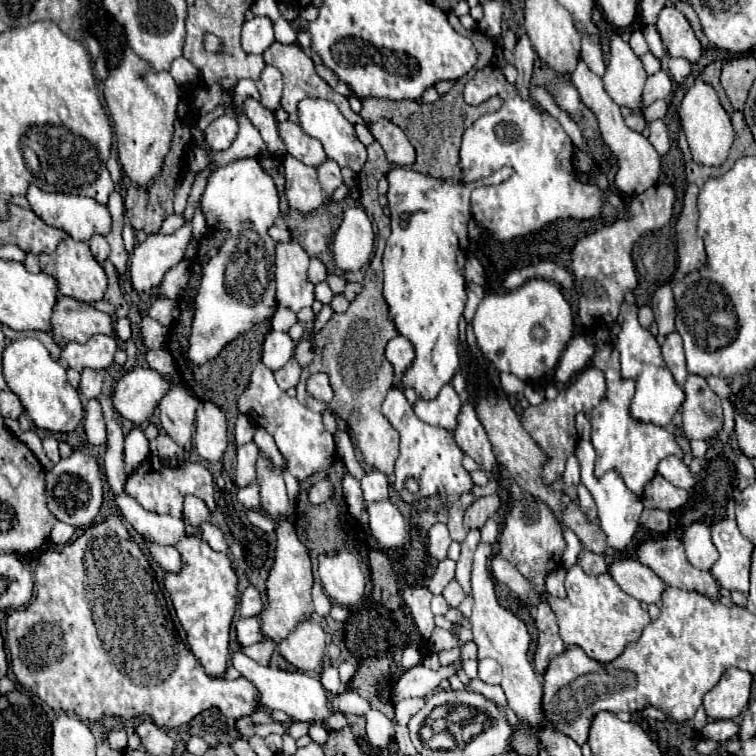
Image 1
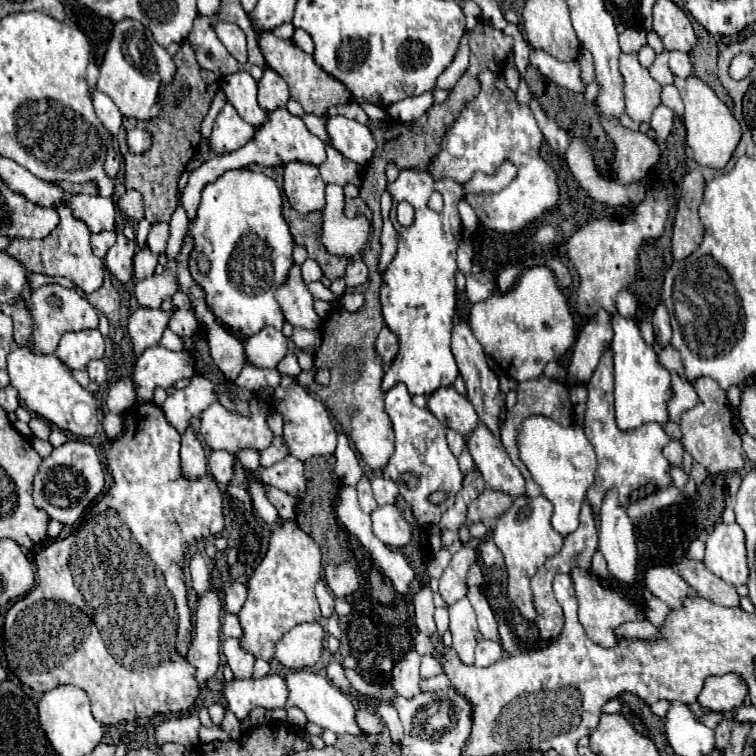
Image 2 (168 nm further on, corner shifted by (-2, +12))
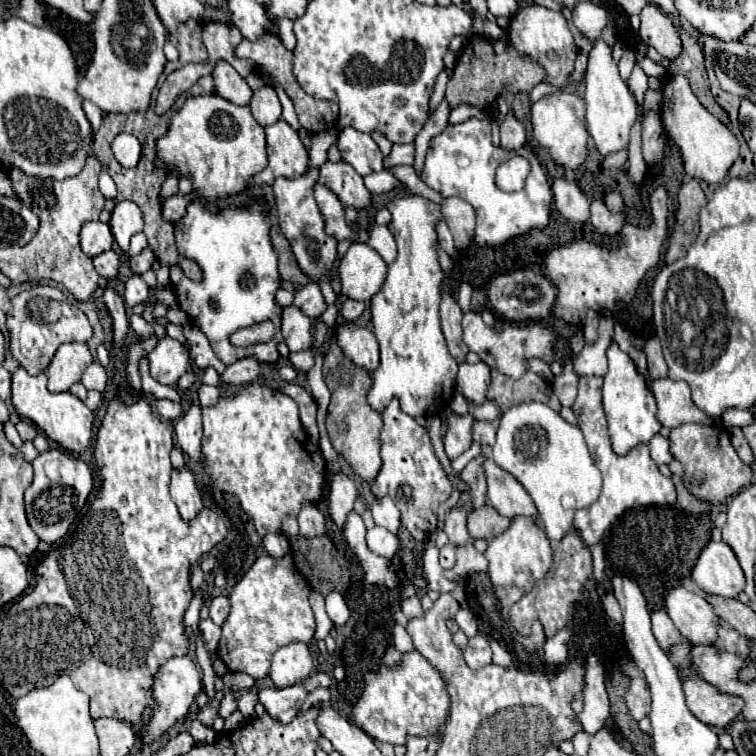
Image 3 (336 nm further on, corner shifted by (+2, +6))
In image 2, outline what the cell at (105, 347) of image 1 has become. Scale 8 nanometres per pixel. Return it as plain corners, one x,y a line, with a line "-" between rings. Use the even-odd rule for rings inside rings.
80,330
62,336
56,356
68,368
86,368
94,358
104,358
104,336
100,330

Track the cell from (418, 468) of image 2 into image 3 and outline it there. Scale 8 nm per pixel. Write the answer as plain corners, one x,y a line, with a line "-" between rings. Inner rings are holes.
392,398
388,408
382,412
382,420
384,420
380,436
382,468
372,484
372,494
376,498
384,498
388,494
400,508
402,524
406,526
406,530
416,540
426,542
436,530
436,512
440,504
444,504
450,498
452,484
434,454
426,428
422,428
412,416
404,414
396,398

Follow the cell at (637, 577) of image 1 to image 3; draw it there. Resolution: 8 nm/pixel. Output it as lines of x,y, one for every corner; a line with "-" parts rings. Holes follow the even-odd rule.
678,586
666,594
664,606
668,610
668,616
674,620
676,628
690,642
712,644
716,640
720,618
702,594

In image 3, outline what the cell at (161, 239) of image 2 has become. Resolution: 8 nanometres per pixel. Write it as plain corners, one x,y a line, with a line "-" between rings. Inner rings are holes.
146,248
146,250
142,250
138,256
132,256
132,258
130,258
130,268
132,268
134,274
142,274
142,272
150,270
152,262
154,262
154,254
152,254
150,248

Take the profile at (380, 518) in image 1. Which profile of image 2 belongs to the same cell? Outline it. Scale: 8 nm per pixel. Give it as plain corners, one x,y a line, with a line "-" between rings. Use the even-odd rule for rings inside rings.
394,504
378,506
372,512
372,526
374,526
374,534
392,548
402,548
412,538
410,524
404,520
402,512

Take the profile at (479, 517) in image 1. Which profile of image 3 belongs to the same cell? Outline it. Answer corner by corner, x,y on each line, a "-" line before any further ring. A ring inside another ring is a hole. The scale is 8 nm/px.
482,506
468,516
468,532
474,540
482,538
490,542
492,538
496,538
496,534
502,534
510,526
510,522
510,518
500,516
492,506

